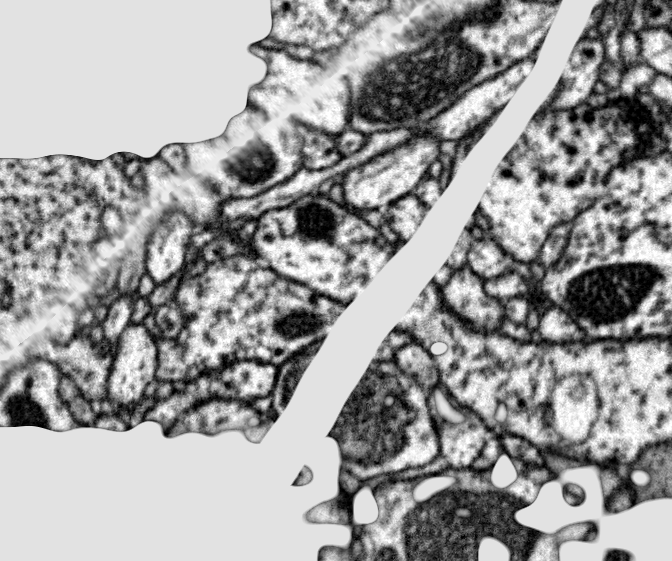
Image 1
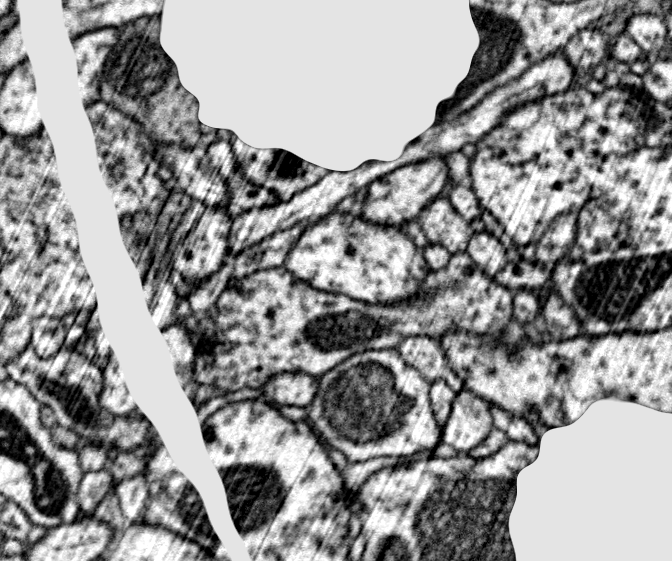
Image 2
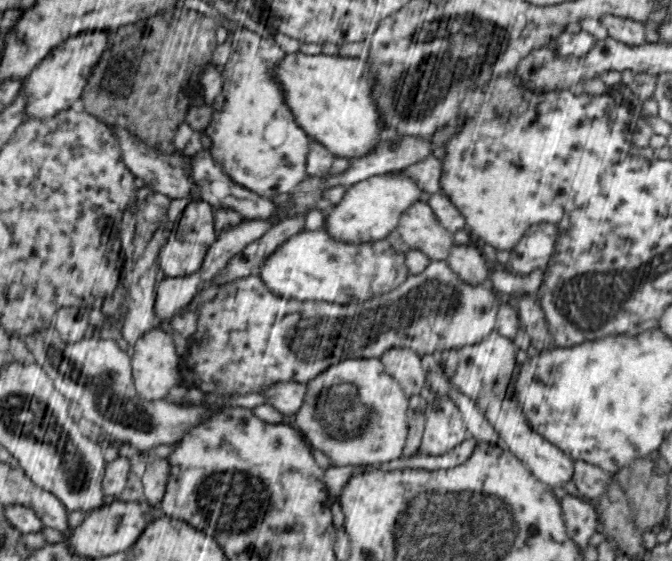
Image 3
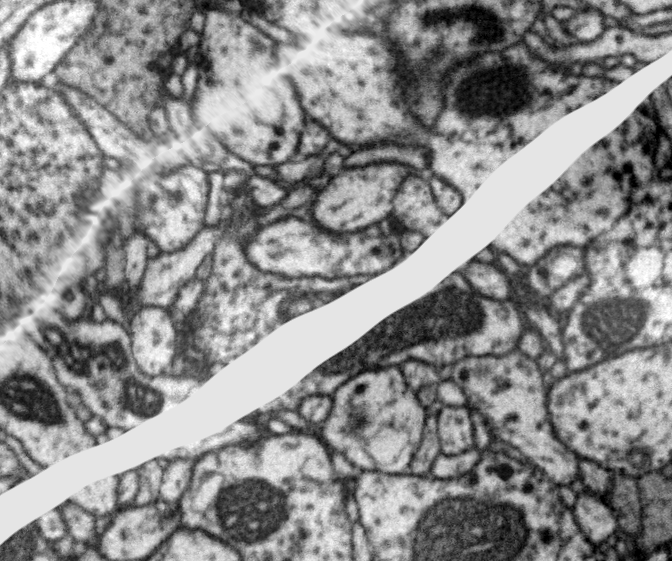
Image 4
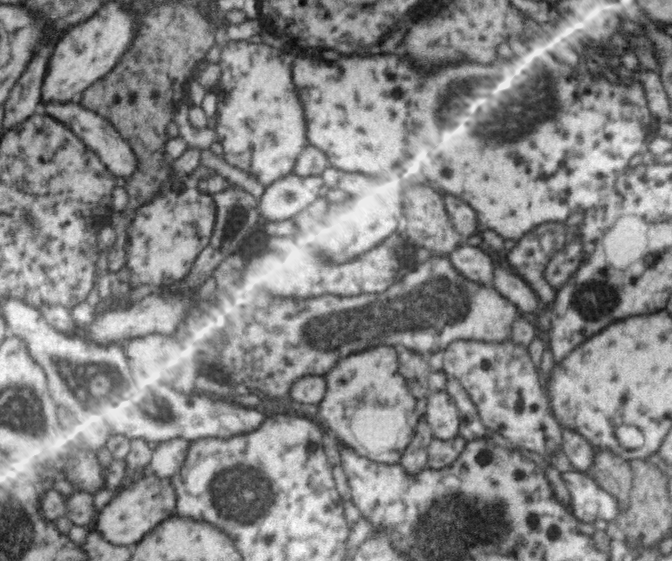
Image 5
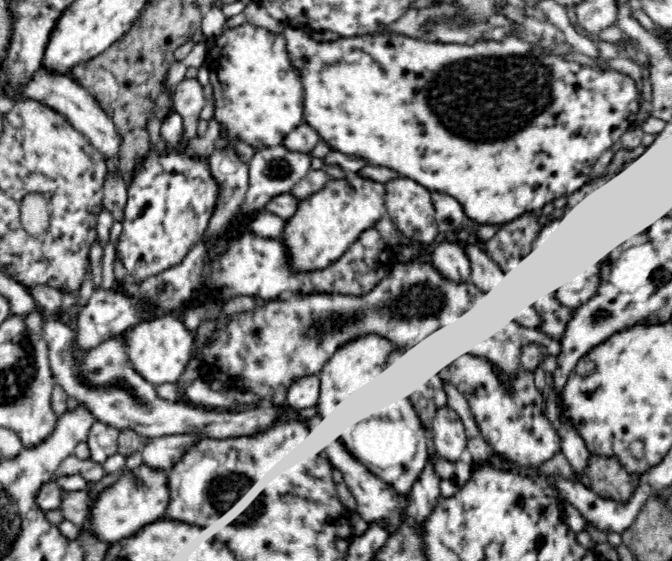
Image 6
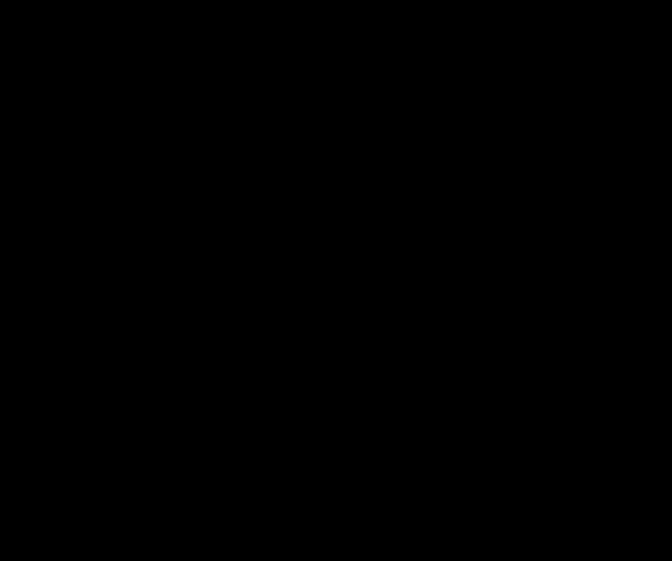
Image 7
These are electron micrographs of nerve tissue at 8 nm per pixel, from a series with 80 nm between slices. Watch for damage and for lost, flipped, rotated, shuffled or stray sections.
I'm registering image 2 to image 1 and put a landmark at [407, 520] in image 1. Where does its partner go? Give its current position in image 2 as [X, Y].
[414, 506]

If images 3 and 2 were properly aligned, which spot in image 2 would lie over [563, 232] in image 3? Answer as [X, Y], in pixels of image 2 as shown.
[587, 223]

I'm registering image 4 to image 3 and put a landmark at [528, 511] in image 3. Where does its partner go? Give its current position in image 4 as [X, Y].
[542, 517]

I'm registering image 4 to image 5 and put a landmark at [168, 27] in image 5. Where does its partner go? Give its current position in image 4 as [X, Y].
[149, 0]

